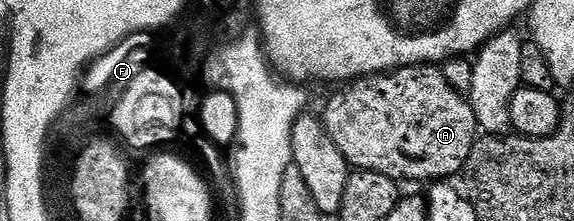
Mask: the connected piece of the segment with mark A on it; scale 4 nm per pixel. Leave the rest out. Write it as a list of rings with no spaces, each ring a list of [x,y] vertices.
[[[414,66],[411,68],[395,68],[388,74],[378,74],[367,76],[356,81],[355,86],[349,86],[346,92],[337,92],[325,104],[325,114],[323,113],[324,125],[329,134],[334,138],[336,146],[345,156],[346,161],[354,169],[367,172],[378,172],[384,176],[389,176],[398,182],[405,180],[429,180],[428,182],[445,182],[453,176],[469,160],[469,155],[473,152],[473,143],[477,140],[479,125],[477,115],[473,112],[473,105],[469,103],[464,95],[461,96],[449,85],[447,77],[441,73],[442,69],[437,66]]]

